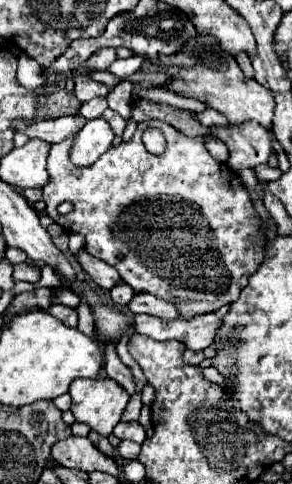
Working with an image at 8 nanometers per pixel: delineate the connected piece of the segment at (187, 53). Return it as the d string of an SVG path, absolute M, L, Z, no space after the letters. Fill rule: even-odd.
M196 35L196 39L190 37L190 41L186 41L186 45L178 53L174 53L174 57L160 57L162 67L170 67L172 63L180 67L176 75L166 73L166 71L138 69L130 77L126 77L126 81L130 81L134 87L146 87L146 89L162 87L162 89L170 89L172 93L178 93L190 99L198 99L206 107L220 111L232 125L240 125L244 121L258 121L264 127L272 125L272 117L274 117L272 93L264 89L262 85L258 85L256 81L246 79L234 55L226 53L220 47L216 37L212 35Z

